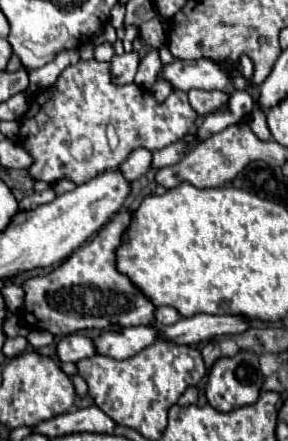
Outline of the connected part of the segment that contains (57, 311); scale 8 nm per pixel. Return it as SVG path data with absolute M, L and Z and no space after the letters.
M131 210L117 212L107 226L93 238L93 242L77 248L59 268L47 276L29 278L25 282L25 314L37 322L29 322L31 328L47 330L53 336L67 336L89 328L109 326L157 326L155 304L129 280L129 276L117 270L117 248L131 224Z

